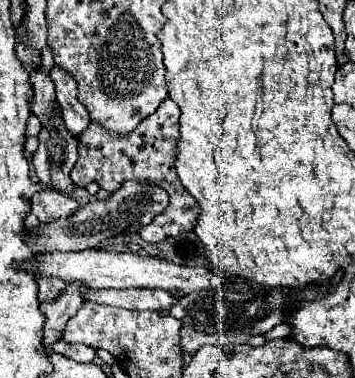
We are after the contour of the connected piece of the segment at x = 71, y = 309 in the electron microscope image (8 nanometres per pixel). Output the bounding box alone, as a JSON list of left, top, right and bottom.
[41,283,89,351]

